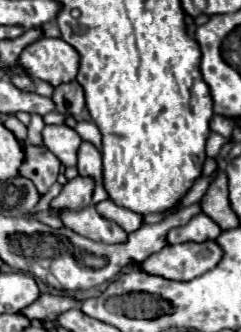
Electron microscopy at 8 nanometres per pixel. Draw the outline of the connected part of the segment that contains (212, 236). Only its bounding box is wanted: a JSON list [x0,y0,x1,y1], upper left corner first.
[166,214,220,244]

